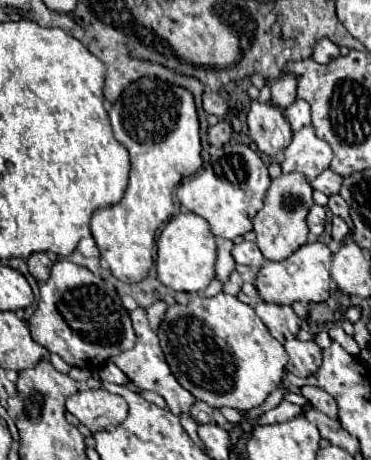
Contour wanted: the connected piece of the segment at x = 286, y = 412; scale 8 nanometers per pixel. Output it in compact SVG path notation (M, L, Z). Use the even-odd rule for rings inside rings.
M282 400L276 408L264 412L264 414L254 422L254 426L266 426L266 424L276 424L276 422L288 422L288 420L300 416L302 412L304 412L304 410L302 410L300 406Z

